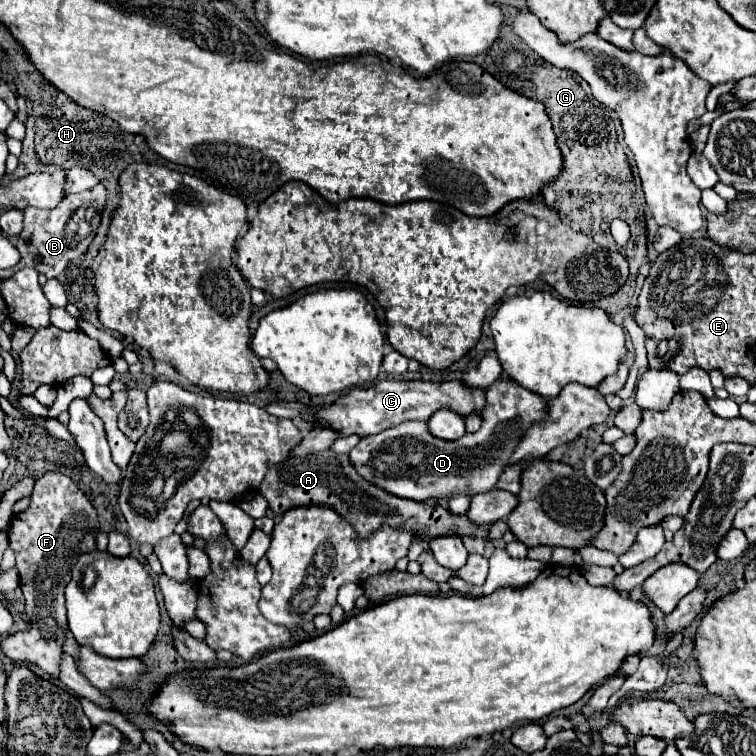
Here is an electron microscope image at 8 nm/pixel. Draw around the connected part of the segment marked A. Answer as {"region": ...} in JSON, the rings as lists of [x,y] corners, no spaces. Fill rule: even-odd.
{"region":[[[331,449],[307,457],[289,457],[283,463],[271,467],[261,485],[261,495],[267,499],[275,515],[279,515],[279,511],[285,513],[291,507],[307,507],[307,505],[333,507],[355,529],[355,535],[361,539],[371,537],[381,525],[387,525],[411,531],[413,537],[421,539],[423,543],[425,539],[429,541],[435,539],[437,535],[459,535],[459,537],[471,535],[489,541],[489,525],[471,523],[467,515],[455,515],[439,503],[417,503],[389,495],[387,491],[359,477],[353,465],[349,463],[347,455],[339,455]]]}

